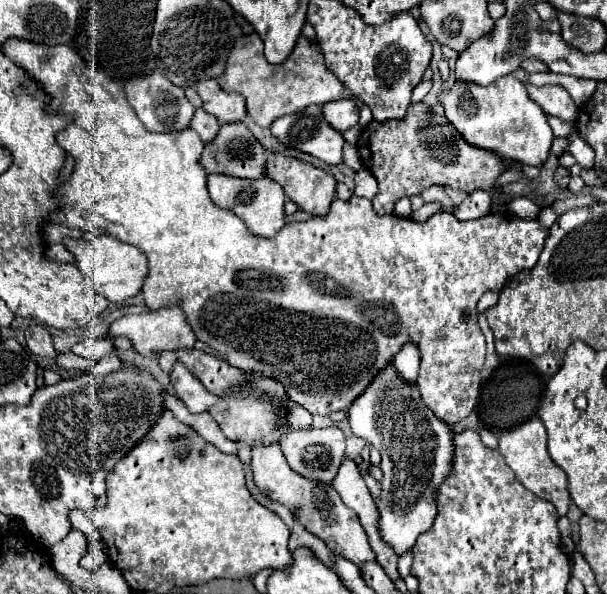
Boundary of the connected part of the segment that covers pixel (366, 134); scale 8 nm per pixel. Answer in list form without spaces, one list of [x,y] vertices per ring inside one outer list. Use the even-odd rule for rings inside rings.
[[[415,104],[407,110],[401,120],[387,122],[371,122],[363,128],[357,142],[363,166],[371,170],[371,174],[379,182],[379,192],[373,198],[373,208],[379,214],[393,212],[393,206],[403,196],[419,194],[421,190],[437,184],[451,186],[465,194],[473,190],[489,190],[491,192],[491,210],[493,214],[505,212],[507,204],[503,200],[503,190],[495,186],[497,178],[505,172],[503,158],[495,152],[481,150],[463,140],[463,136],[449,124],[445,116],[435,116],[429,112],[429,106]]]

